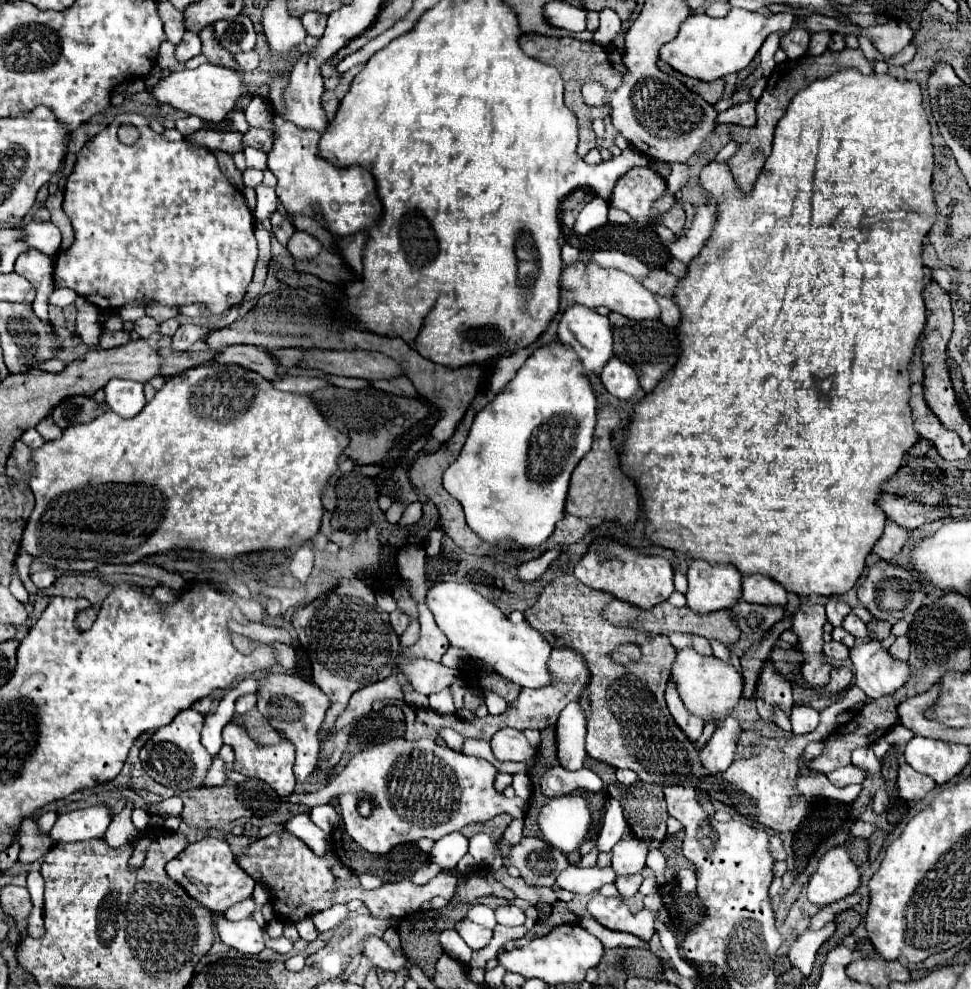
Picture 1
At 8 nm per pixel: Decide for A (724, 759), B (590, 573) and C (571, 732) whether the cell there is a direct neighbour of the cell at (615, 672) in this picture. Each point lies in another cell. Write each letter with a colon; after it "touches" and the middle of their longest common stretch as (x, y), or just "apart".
A: touches (700, 764)
B: touches (589, 586)
C: touches (585, 728)

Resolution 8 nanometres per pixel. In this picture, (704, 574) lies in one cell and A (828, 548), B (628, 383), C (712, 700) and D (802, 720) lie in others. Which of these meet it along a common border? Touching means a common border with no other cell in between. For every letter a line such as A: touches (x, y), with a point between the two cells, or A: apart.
A: touches (719, 563)
B: apart
C: apart
D: apart

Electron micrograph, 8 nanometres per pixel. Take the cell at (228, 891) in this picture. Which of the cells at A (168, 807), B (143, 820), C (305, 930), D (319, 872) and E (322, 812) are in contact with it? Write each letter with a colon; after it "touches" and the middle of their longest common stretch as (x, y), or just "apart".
A: apart
B: apart
C: apart
D: touches (244, 871)
E: apart

